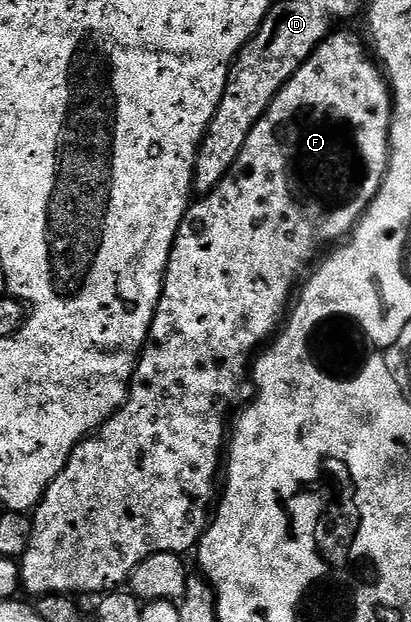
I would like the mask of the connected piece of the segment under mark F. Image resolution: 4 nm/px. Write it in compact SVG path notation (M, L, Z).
M336 30L325 36L323 42L312 51L307 62L288 79L282 90L278 90L278 94L272 99L270 106L254 126L254 130L250 130L250 138L246 138L246 146L242 146L242 154L238 154L226 178L222 178L222 182L218 182L218 186L212 192L203 193L197 204L196 201L189 203L178 234L172 243L170 258L164 271L164 289L152 319L150 339L144 345L144 351L136 362L124 405L102 425L99 432L83 440L72 451L62 474L58 474L58 478L50 482L40 503L31 513L30 546L26 546L26 554L20 557L18 563L20 587L25 593L28 591L32 598L49 596L55 592L65 594L110 592L127 585L134 569L146 558L163 552L188 554L191 548L193 551L199 545L200 538L210 523L210 505L218 492L218 477L222 472L222 457L226 452L226 433L230 428L232 403L235 402L240 387L246 384L254 353L279 329L302 277L313 267L317 257L325 251L324 244L332 246L343 241L359 224L360 219L364 217L364 211L374 202L388 169L392 94L379 63L373 59L365 45L364 48L360 45L359 38L351 36L348 32Z

